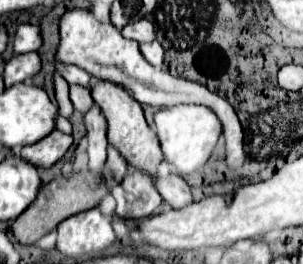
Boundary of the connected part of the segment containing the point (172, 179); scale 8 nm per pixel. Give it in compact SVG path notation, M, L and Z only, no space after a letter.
M168 174L168 176L156 176L156 188L164 202L168 202L172 208L182 208L188 202L192 202L190 186L186 180L178 174Z

